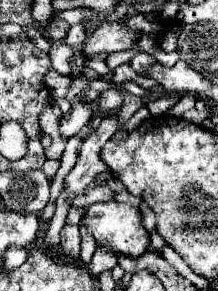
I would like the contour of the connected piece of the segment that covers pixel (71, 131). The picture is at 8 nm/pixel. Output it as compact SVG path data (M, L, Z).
M74 103L72 109L60 119L60 133L64 137L72 137L76 133L80 133L80 129L84 125L88 125L88 121L92 119L92 109L84 103Z

